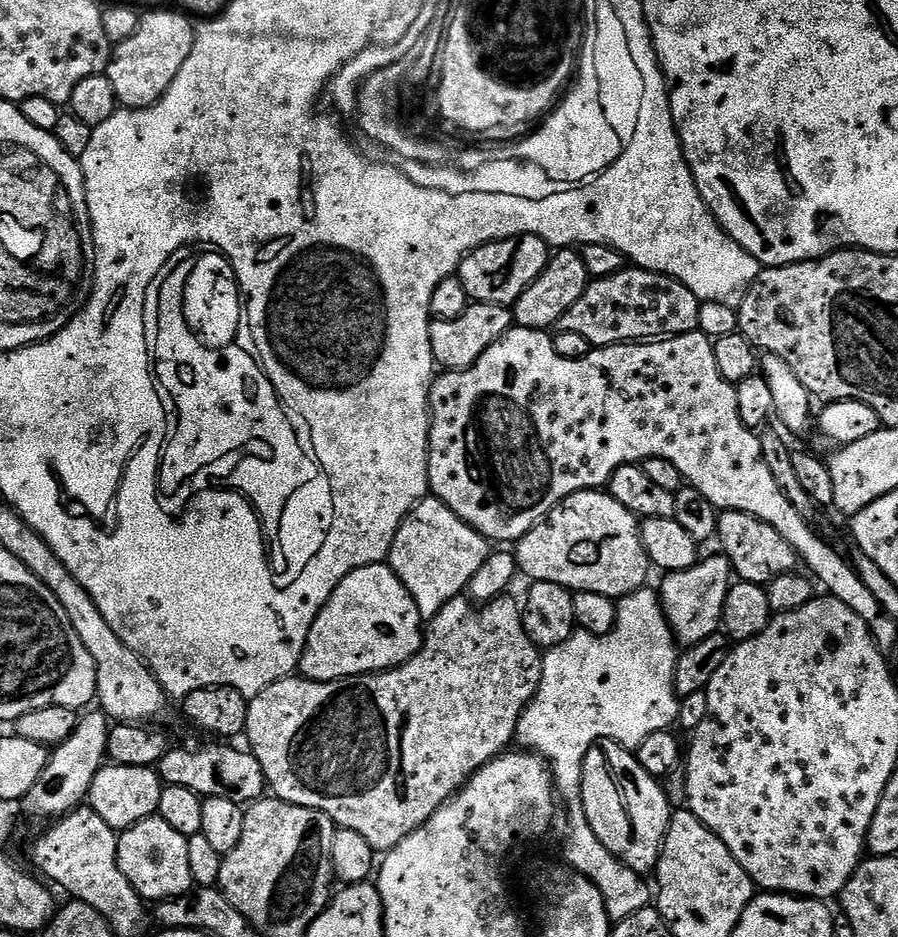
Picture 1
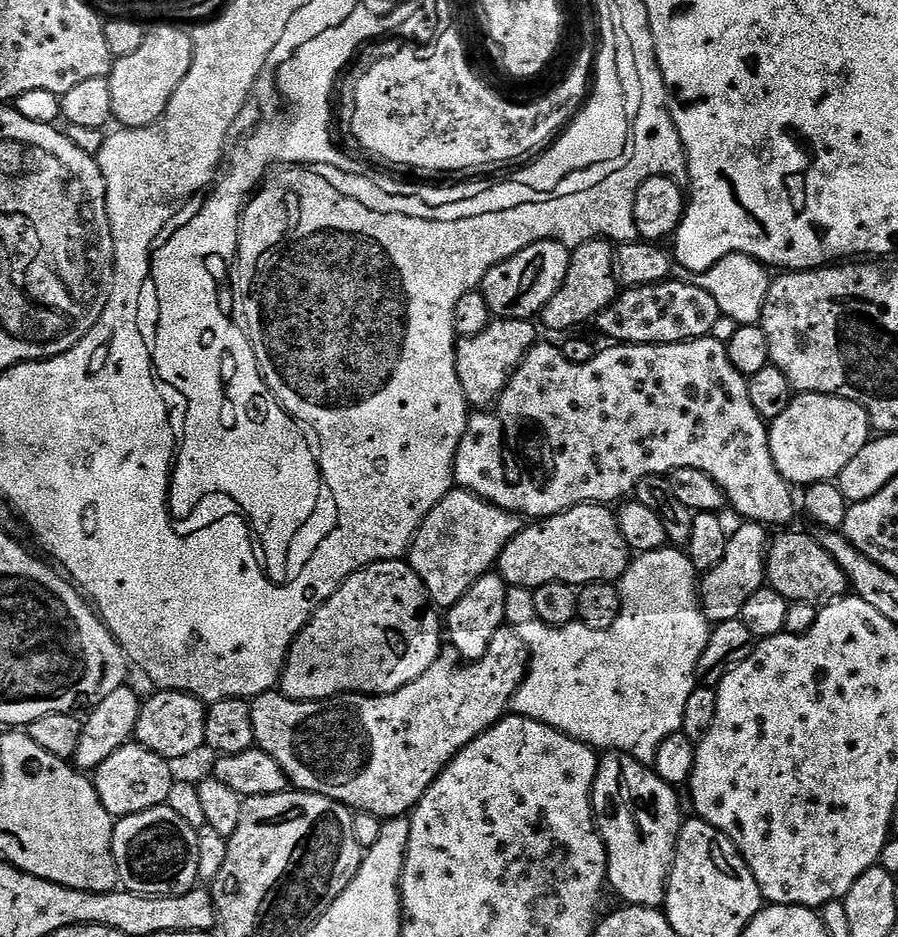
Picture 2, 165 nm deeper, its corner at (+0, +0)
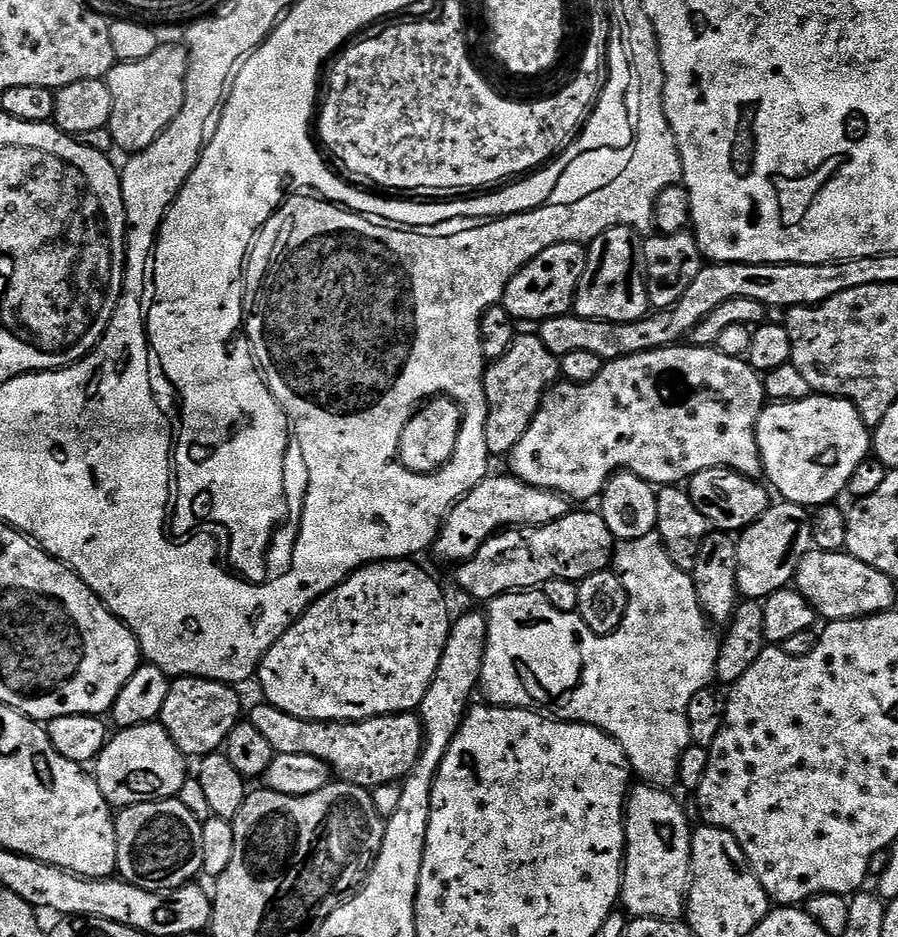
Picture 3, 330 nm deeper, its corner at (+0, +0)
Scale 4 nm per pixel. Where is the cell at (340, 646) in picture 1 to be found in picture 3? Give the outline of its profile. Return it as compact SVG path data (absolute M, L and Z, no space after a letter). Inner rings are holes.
M411 559L366 564L347 580L320 596L270 646L258 669L263 699L278 710L303 720L369 720L375 716L415 713L438 670L452 620L440 584Z

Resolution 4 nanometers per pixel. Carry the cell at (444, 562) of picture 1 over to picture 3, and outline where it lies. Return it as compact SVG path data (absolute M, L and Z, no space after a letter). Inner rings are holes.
M489 474L452 507L436 536L434 553L438 559L445 560L451 566L459 566L474 558L474 554L478 554L478 550L482 550L485 542L497 532L521 526L549 524L561 520L569 511L570 501L567 496L559 496L557 492L545 488L535 488L511 474Z

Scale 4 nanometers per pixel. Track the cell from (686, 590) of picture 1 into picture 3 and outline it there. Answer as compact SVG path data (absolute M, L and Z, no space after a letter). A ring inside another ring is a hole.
M773 503L758 522L739 533L738 590L745 600L763 601L770 594L789 587L795 581L802 558L813 551L813 513L801 504Z

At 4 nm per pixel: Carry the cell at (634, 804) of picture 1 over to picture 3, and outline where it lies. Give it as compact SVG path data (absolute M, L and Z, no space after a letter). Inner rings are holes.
M637 783L624 805L624 883L620 885L622 908L629 917L679 921L686 912L692 878L692 833L684 808L671 791Z

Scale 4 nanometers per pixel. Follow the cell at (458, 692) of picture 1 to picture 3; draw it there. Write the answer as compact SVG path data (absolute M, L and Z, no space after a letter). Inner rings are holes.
M260 702L253 710L250 722L262 730L277 754L310 754L326 762L337 777L348 782L359 782L366 789L403 781L408 771L418 762L424 730L419 715L399 712L396 716L375 716L369 720L303 720L294 718L273 704Z

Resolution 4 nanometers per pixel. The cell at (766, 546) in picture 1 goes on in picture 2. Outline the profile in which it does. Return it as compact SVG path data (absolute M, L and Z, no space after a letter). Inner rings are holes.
M784 530L781 536L771 537L768 545L767 587L778 590L778 594L782 594L782 598L789 602L810 602L817 606L849 595L848 579L846 574L842 574L842 566L838 566L838 562L834 562L834 558L822 550L815 535L788 531L792 530Z

